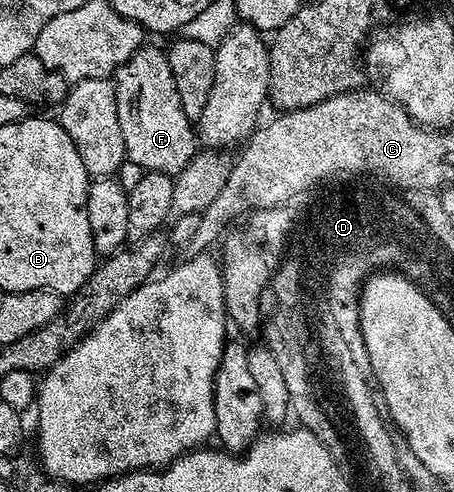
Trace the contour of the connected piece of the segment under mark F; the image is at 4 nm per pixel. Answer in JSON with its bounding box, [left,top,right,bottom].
[113,44,197,176]

